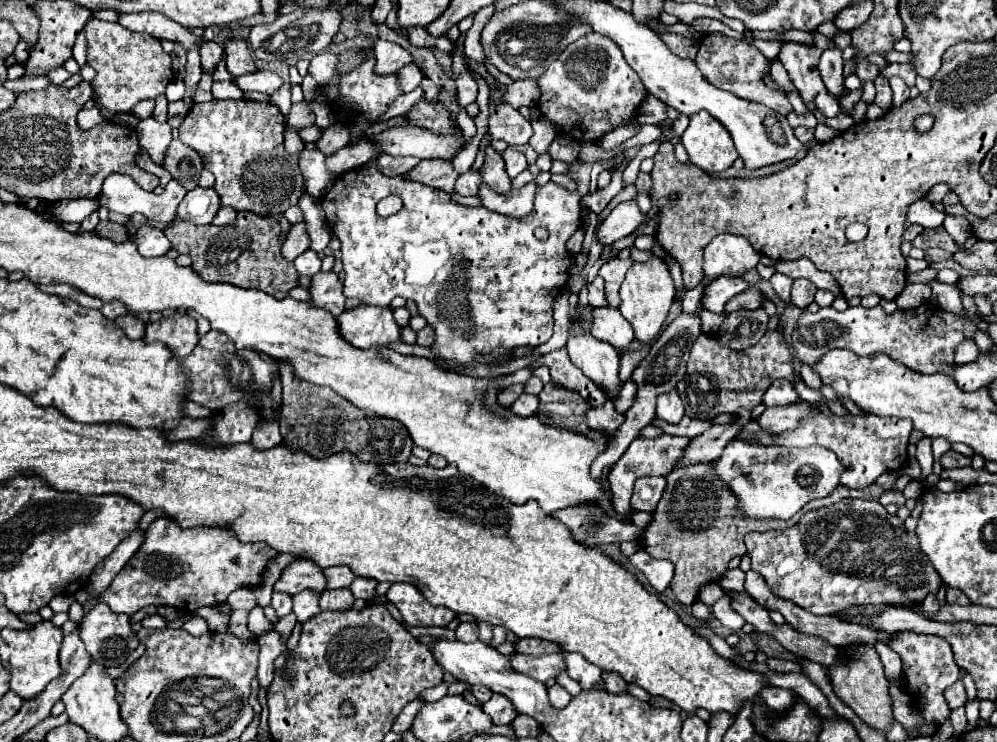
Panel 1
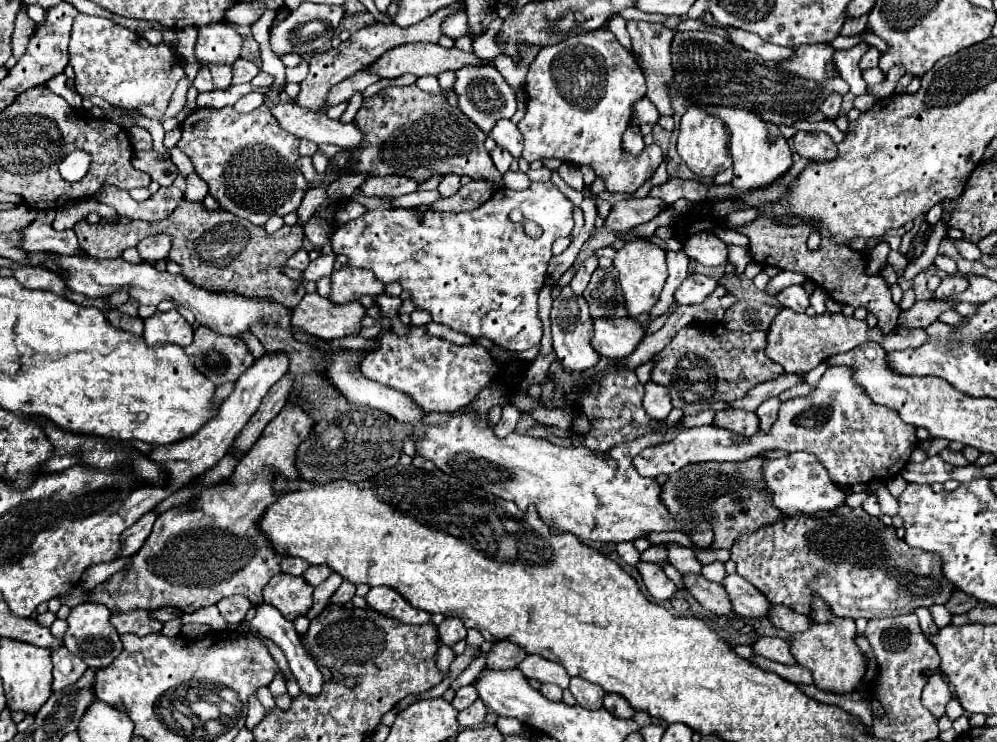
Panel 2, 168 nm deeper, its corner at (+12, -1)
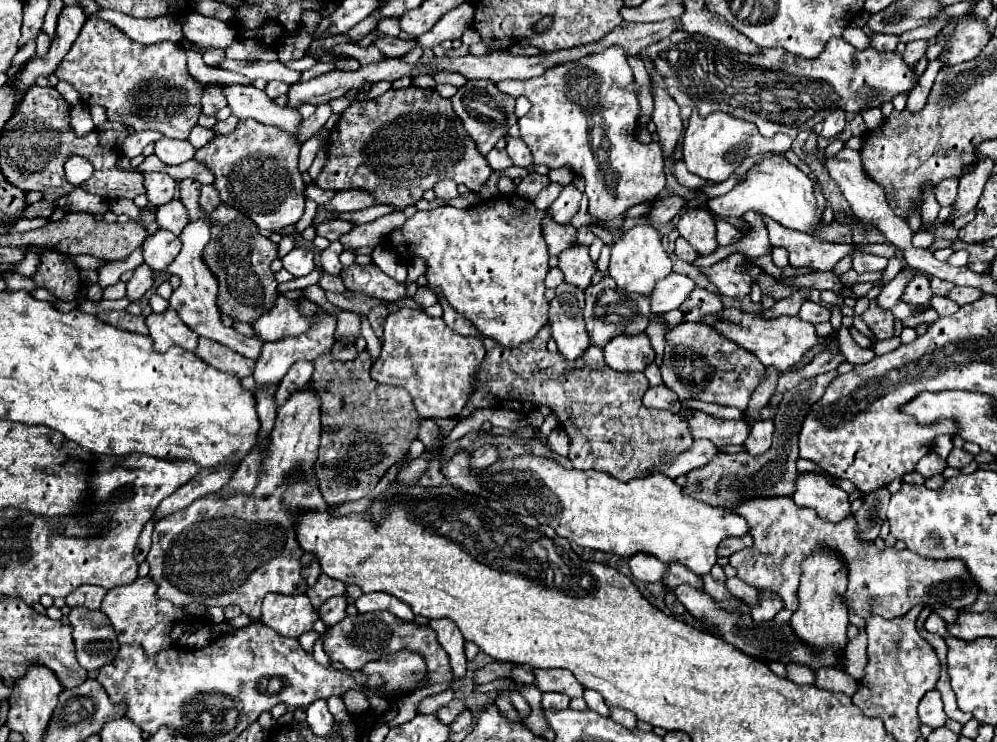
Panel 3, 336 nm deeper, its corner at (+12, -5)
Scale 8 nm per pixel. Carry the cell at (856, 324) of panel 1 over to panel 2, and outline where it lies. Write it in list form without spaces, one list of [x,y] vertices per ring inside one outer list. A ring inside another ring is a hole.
[[[783,309],[771,323],[767,333],[767,357],[779,363],[787,373],[809,373],[825,357],[847,353],[861,343],[881,343],[887,337],[879,327],[869,327],[867,321],[847,317],[843,313],[823,313],[823,315],[805,315],[791,309]]]

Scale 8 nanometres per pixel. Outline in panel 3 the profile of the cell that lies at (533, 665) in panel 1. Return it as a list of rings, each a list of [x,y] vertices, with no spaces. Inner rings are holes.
[[[537,669],[533,673],[535,673],[535,685],[541,691],[565,693],[571,699],[573,697],[583,697],[585,687],[581,687],[581,683],[573,677],[571,671],[565,671],[565,669]]]

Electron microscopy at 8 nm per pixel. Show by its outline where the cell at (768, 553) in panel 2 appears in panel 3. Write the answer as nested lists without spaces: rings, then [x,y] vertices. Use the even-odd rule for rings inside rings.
[[[777,497],[777,499],[747,499],[745,503],[737,503],[737,507],[733,507],[733,511],[737,515],[741,515],[749,527],[751,527],[751,535],[755,539],[753,547],[745,549],[745,551],[737,551],[729,557],[729,565],[737,569],[737,577],[743,579],[745,583],[749,583],[751,587],[759,587],[759,589],[773,589],[775,593],[781,595],[785,609],[789,611],[797,611],[799,599],[797,599],[797,587],[799,587],[799,575],[801,575],[801,561],[811,555],[811,551],[817,545],[825,545],[825,547],[833,547],[839,555],[845,557],[847,567],[849,567],[849,589],[843,595],[845,605],[853,607],[857,615],[867,617],[869,613],[877,613],[885,619],[893,619],[893,617],[901,617],[905,615],[909,609],[913,609],[915,605],[947,605],[953,609],[963,609],[969,607],[977,601],[977,595],[981,593],[981,589],[977,587],[977,583],[973,583],[973,577],[969,575],[969,569],[959,561],[959,559],[947,559],[947,561],[933,561],[933,559],[925,559],[909,549],[897,551],[897,549],[885,549],[879,551],[875,545],[869,543],[861,543],[855,535],[855,519],[847,517],[841,523],[829,523],[827,519],[821,519],[817,515],[817,511],[807,509],[807,507],[797,507],[793,503],[791,497]]]

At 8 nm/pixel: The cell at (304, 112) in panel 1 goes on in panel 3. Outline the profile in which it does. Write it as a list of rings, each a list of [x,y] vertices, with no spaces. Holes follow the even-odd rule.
[[[387,35],[381,37],[379,41],[375,41],[373,45],[379,47],[379,51],[387,57],[403,57],[403,55],[407,55],[409,51],[413,51],[417,47],[415,41],[403,41],[399,37],[387,37]]]

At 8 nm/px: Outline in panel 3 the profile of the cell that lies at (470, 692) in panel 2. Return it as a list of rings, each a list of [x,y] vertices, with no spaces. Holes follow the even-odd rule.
[[[453,699],[453,701],[447,703],[445,707],[441,707],[441,709],[435,713],[435,717],[437,717],[441,723],[447,723],[447,725],[449,725],[463,709],[465,709],[463,701],[461,701],[461,699]]]

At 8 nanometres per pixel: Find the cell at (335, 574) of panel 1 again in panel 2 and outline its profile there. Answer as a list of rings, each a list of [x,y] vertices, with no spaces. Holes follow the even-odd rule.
[[[311,565],[311,567],[303,573],[305,581],[307,581],[309,585],[313,585],[313,587],[321,585],[329,575],[331,575],[331,569],[329,569],[327,565]]]

